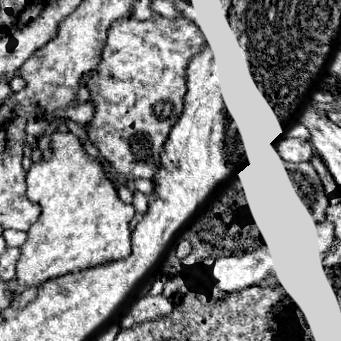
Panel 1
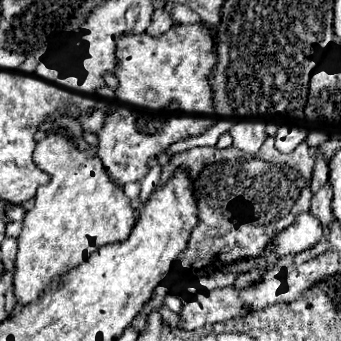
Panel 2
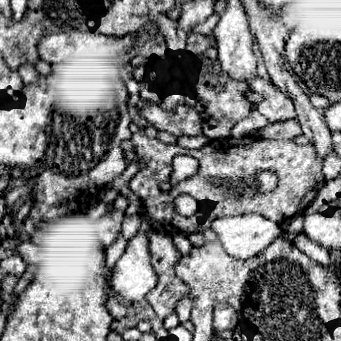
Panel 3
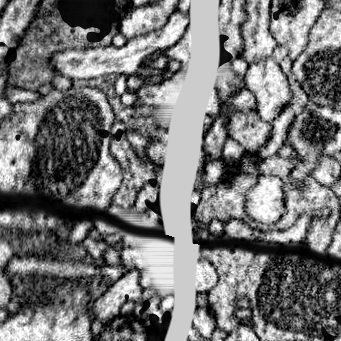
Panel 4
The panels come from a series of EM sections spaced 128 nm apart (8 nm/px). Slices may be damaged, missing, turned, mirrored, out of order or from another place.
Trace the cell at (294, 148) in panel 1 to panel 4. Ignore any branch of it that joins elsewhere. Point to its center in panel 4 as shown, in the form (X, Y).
(272, 89)

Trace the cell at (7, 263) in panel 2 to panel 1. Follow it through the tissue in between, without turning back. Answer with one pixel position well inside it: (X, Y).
(7, 259)

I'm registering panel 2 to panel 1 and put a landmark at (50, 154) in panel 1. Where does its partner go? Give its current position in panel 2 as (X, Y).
(55, 134)

